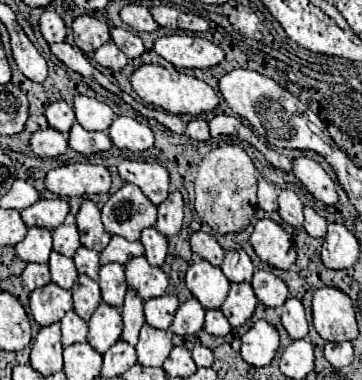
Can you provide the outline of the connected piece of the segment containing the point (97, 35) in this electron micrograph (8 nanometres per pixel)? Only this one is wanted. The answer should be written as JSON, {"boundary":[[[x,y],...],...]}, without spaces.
{"boundary":[[[78,16],[72,24],[74,30],[74,42],[76,46],[92,56],[102,44],[110,42],[110,28],[108,24],[92,18],[92,16]]]}

